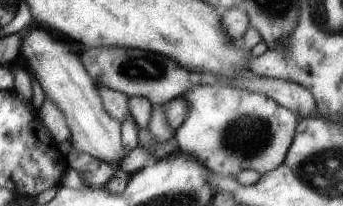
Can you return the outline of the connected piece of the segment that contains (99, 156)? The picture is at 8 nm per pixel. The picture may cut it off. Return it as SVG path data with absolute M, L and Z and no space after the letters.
M33 26L29 32L23 32L23 36L21 58L33 78L41 82L47 98L51 98L63 110L77 152L87 152L94 156L95 160L101 160L112 168L117 168L128 152L121 143L121 123L118 119L109 118L109 114L105 112L97 90L98 84L87 72L80 58L79 49L73 52L65 42L53 38L53 34L37 26Z

